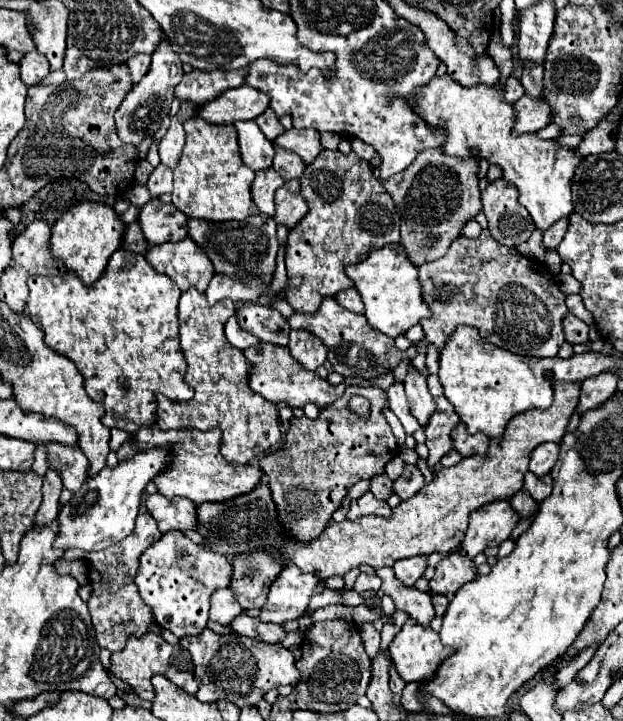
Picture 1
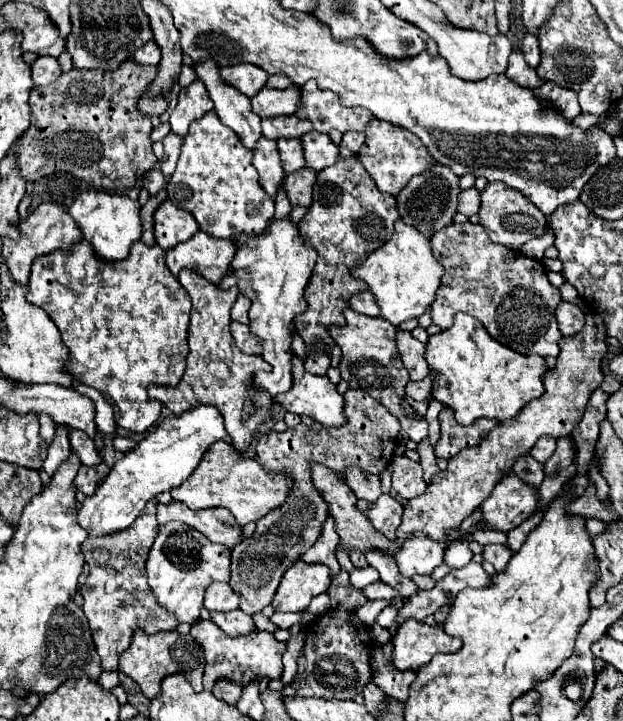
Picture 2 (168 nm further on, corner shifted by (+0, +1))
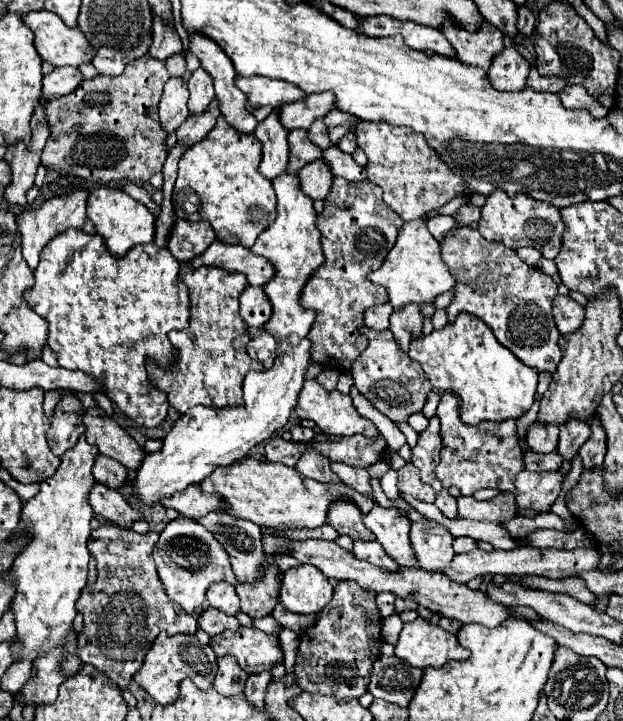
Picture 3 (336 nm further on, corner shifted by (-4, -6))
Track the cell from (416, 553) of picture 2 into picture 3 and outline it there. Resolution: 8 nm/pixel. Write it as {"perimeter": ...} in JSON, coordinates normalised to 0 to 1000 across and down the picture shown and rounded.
{"perimeter":[[[673,721],[660,727],[660,755],[673,785],[692,793],[711,793],[727,777],[727,743],[698,721]]]}

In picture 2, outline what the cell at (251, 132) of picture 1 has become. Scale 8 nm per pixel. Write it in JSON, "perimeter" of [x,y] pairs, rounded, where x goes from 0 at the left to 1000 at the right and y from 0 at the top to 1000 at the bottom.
{"perimeter":[[[342,85],[313,90],[313,101],[329,115],[355,171],[371,176],[396,207],[409,209],[409,201],[419,190],[419,162],[403,154],[400,135],[390,135],[387,129],[361,118],[352,107],[352,93]]]}

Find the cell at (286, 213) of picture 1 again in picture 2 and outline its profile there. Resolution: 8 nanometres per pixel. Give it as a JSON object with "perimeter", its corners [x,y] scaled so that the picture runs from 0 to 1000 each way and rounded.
{"perimeter":[[[486,232],[477,240],[467,240],[454,251],[454,265],[467,287],[496,287],[499,284],[499,259],[506,254],[506,237]]]}

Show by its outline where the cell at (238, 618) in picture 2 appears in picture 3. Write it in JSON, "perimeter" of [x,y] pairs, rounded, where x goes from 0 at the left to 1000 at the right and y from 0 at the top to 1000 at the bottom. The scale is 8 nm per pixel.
{"perimeter":[[[335,840],[319,852],[316,868],[319,868],[319,874],[332,877],[335,882],[348,882],[348,879],[358,879],[361,874],[380,874],[384,863],[377,854],[364,854],[358,849],[352,849],[348,843]]]}

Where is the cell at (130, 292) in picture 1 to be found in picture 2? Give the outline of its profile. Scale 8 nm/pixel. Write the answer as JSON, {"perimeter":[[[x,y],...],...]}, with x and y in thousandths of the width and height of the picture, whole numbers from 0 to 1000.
{"perimeter":[[[127,334],[124,340],[117,340],[114,351],[101,351],[101,348],[91,348],[91,351],[79,351],[79,354],[69,354],[63,356],[53,370],[50,370],[50,384],[47,384],[47,406],[43,406],[43,417],[50,417],[53,423],[66,426],[85,445],[88,451],[95,454],[98,459],[98,470],[101,476],[111,481],[111,495],[114,501],[108,503],[108,512],[136,534],[156,540],[172,556],[175,562],[181,564],[181,573],[185,573],[185,587],[210,601],[233,601],[242,589],[249,589],[258,578],[258,559],[242,553],[236,548],[236,534],[249,531],[249,534],[268,534],[268,537],[281,537],[287,534],[294,517],[297,517],[297,506],[300,506],[300,490],[303,490],[303,481],[300,481],[300,454],[303,454],[303,431],[307,431],[307,415],[300,412],[297,401],[287,395],[284,384],[274,381],[274,376],[265,370],[265,348],[255,345],[255,340],[246,340],[246,343],[236,343],[233,337],[226,334],[217,334],[210,340],[210,348],[207,354],[197,359],[197,362],[181,362],[181,365],[169,365],[169,362],[159,362],[146,345],[146,340],[140,334]]]}

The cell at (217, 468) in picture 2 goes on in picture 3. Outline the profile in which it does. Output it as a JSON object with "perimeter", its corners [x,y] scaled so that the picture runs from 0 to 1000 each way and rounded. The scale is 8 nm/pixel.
{"perimeter":[[[406,635],[371,644],[364,649],[348,649],[339,660],[332,660],[332,666],[326,666],[323,680],[335,685],[355,685],[368,699],[368,710],[374,710],[380,718],[393,718],[416,730],[441,735],[518,730],[525,724],[525,705],[531,693],[544,693],[544,688],[551,688],[551,693],[570,693],[583,713],[589,713],[602,702],[602,693],[596,688],[583,688],[547,669],[515,671],[490,660],[483,663],[474,649],[464,649],[457,644],[435,644]]]}

